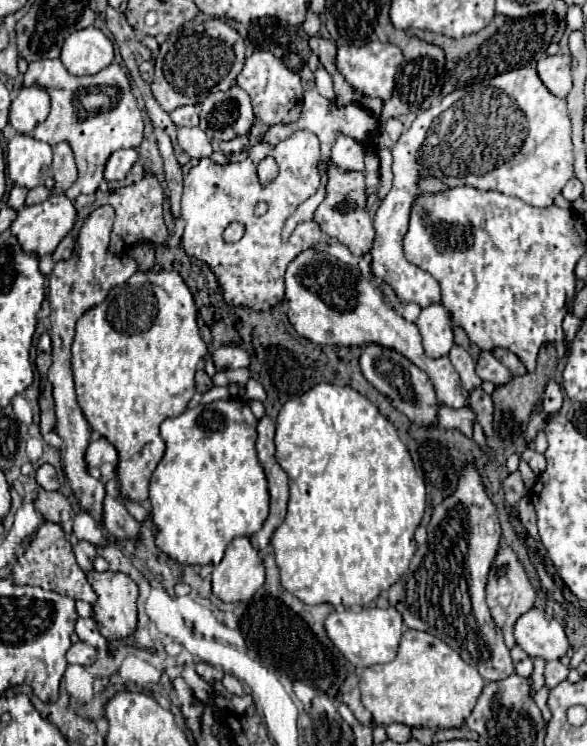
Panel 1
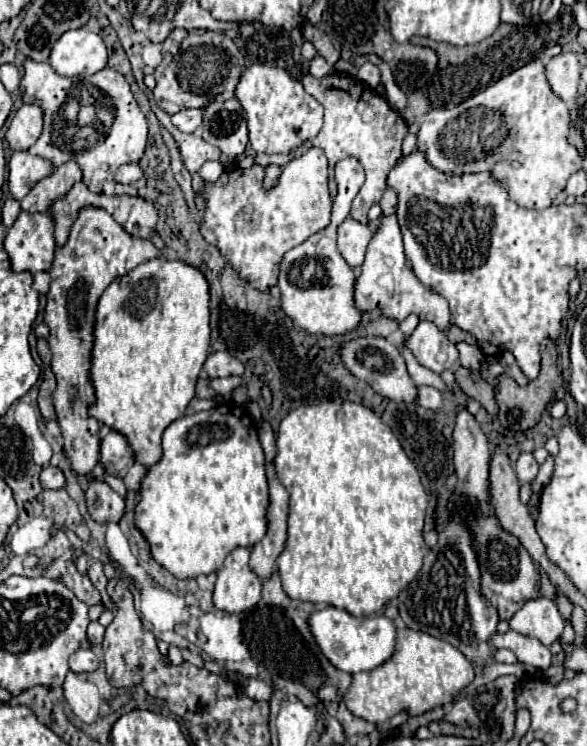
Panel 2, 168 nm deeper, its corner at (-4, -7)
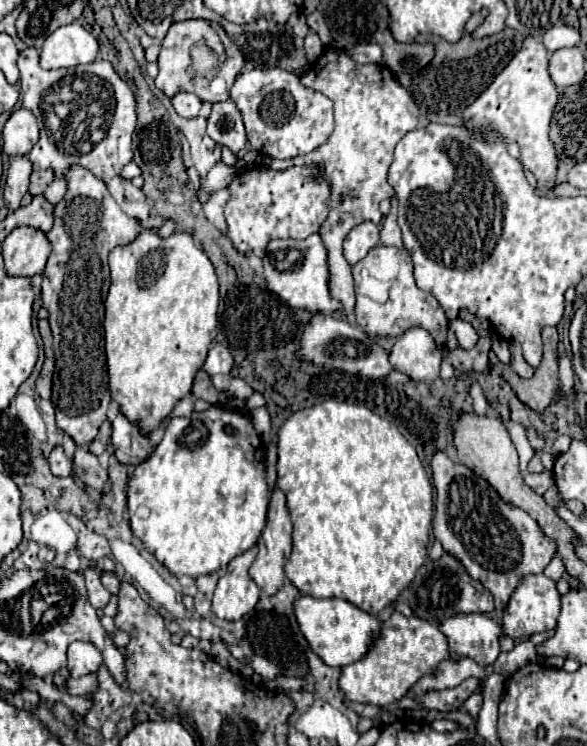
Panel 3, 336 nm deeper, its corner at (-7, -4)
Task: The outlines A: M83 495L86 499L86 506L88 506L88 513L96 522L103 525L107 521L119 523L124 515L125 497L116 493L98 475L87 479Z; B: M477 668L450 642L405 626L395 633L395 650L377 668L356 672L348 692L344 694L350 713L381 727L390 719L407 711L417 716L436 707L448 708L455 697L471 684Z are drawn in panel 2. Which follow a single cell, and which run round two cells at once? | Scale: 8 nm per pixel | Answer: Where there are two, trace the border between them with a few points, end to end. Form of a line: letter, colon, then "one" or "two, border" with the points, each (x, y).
A: one
B: one

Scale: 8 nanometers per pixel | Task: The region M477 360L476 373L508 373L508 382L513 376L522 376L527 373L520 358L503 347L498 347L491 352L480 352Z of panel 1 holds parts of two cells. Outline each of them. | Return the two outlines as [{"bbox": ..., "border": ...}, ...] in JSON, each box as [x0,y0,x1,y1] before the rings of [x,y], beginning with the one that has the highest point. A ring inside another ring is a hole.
[{"bbox":[491,347,527,376],"border":[[[498,347],[491,351],[491,353],[497,361],[500,361],[502,365],[513,373],[513,376],[522,376],[527,373],[524,363],[520,361],[520,358],[516,354],[509,351],[509,349]]]},{"bbox":[476,352,513,382],"border":[[[480,352],[480,356],[477,359],[476,373],[508,373],[508,382],[513,378],[513,373],[507,369],[500,361],[495,359],[491,352]]]}]

